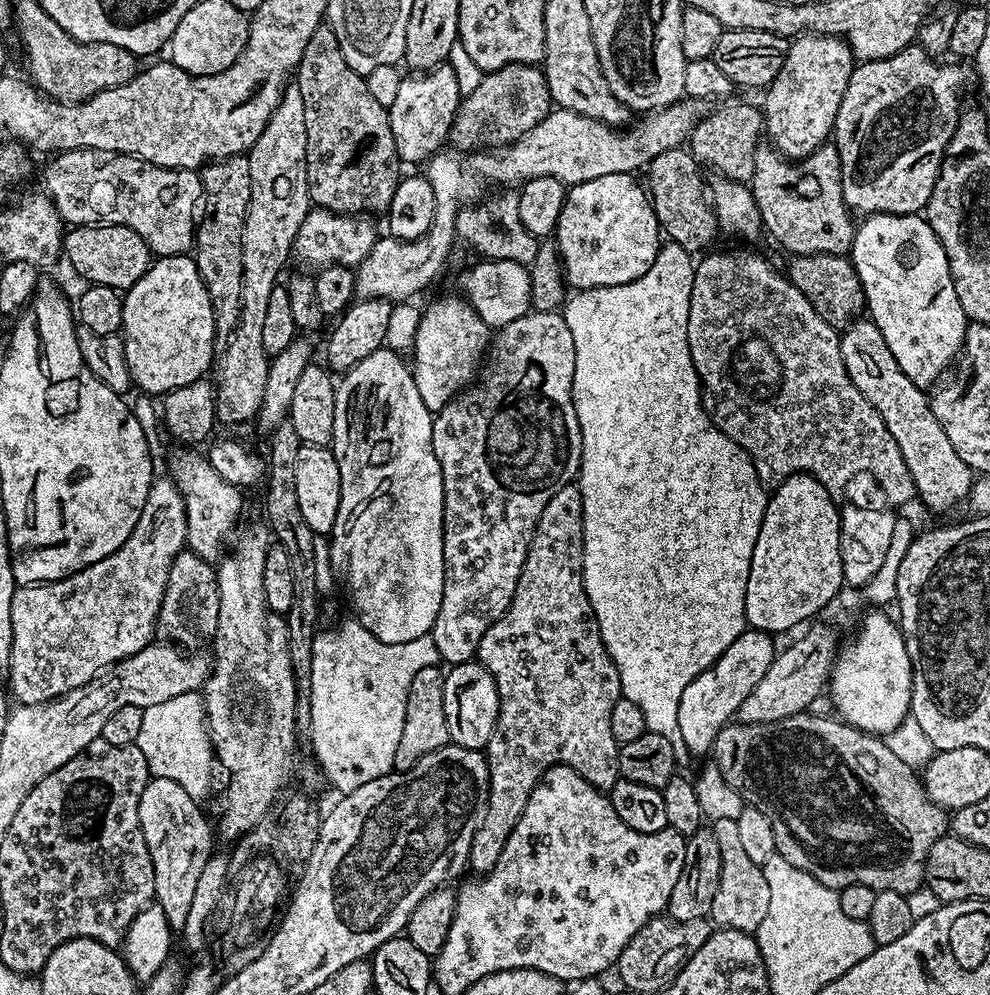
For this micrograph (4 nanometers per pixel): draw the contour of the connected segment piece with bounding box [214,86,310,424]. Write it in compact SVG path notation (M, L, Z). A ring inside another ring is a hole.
M297 88L284 89L266 130L262 130L247 157L252 193L242 234L242 310L238 326L223 347L224 353L221 356L219 353L215 369L216 414L228 424L240 424L260 415L270 363L266 350L262 350L266 306L270 290L278 287L276 279L284 263L293 255L295 236L310 209L306 182L306 106L302 106L302 94Z

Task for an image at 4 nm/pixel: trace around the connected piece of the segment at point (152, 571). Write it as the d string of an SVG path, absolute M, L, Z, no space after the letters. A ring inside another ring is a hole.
M156 478L153 479L148 491L148 501L138 518L138 526L134 526L130 538L126 538L126 542L122 542L122 546L118 551L106 558L102 558L102 562L94 562L80 572L67 576L64 580L52 580L48 584L30 584L17 587L14 594L14 606L10 606L10 614L14 617L14 646L10 654L10 666L6 670L6 676L8 676L6 680L10 685L11 695L15 699L17 696L17 701L20 704L45 704L51 700L57 700L58 697L65 696L70 690L90 683L93 678L101 675L105 670L111 669L112 665L119 662L119 660L130 658L134 654L138 654L138 650L142 650L147 644L153 643L156 631L156 615L162 606L162 598L168 585L170 566L176 555L185 551L187 542L186 506L182 494L176 489L176 483L172 479L164 478L164 480L160 480L160 478Z

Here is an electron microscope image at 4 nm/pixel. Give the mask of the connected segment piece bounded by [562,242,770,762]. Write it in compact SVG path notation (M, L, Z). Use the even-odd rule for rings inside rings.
M671 242L661 243L658 254L654 258L654 262L650 266L650 270L646 270L646 274L642 274L642 278L634 278L634 282L626 282L622 286L602 286L601 288L585 288L583 290L576 290L567 297L566 303L562 308L562 315L566 326L570 326L570 334L574 338L574 382L572 383L572 401L574 402L574 410L578 414L578 426L582 434L582 454L580 455L580 470L578 473L578 487L582 494L582 522L584 523L584 589L586 590L586 598L590 598L590 606L596 615L596 621L600 627L602 634L602 643L604 648L610 654L610 658L614 662L614 666L618 670L618 678L620 679L620 695L623 699L635 702L637 706L641 707L642 714L646 714L646 724L648 731L654 734L662 734L662 738L666 738L671 744L674 744L674 754L677 761L684 762L684 759L689 759L690 753L688 748L682 744L682 730L678 730L678 702L682 702L682 690L686 690L686 686L690 686L690 682L694 682L694 678L698 678L698 674L702 674L710 665L712 665L721 654L728 649L731 644L746 630L746 621L744 618L744 599L746 598L746 578L750 574L750 558L754 558L754 542L758 542L758 530L762 530L762 518L766 514L766 506L770 499L769 493L766 491L766 486L758 478L758 474L754 470L754 462L746 454L746 450L742 450L742 446L738 446L738 442L734 442L726 434L722 434L722 430L718 430L718 426L714 426L714 422L708 416L708 411L704 408L704 398L700 395L700 379L696 373L696 367L692 361L690 354L690 346L686 338L686 326L688 325L688 315L690 314L690 294L694 286L694 274L696 273L696 264L694 263L693 253L682 250L682 246Z

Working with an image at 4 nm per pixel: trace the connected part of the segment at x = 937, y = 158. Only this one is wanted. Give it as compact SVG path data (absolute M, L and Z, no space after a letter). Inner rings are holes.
M909 46L890 58L865 60L853 67L834 129L834 143L842 166L842 198L849 213L860 218L877 216L880 212L910 216L923 213L930 202L946 146L960 120L962 103L956 97L956 88L968 80L963 63L944 63L948 62L941 62L925 48Z

